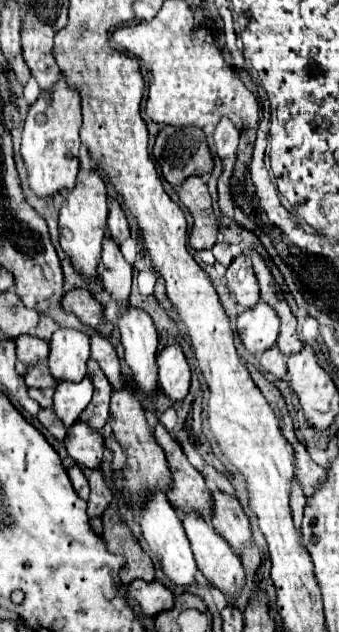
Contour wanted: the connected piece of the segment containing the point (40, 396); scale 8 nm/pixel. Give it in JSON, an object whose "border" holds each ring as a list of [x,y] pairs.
{"border":[[[31,388],[29,396],[41,406],[41,408],[51,408],[53,406],[53,388]]]}

